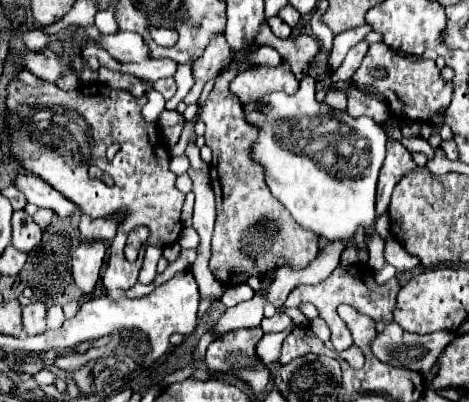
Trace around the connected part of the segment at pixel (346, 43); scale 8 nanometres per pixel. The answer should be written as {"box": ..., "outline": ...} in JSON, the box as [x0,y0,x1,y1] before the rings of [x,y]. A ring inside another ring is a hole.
{"box":[328,22,372,70],"outline":[[[364,22],[364,24],[358,26],[358,28],[344,30],[344,32],[340,32],[338,36],[334,36],[334,46],[332,46],[330,60],[328,60],[328,62],[330,62],[330,68],[336,70],[336,68],[342,64],[346,52],[348,52],[356,42],[360,42],[362,38],[366,38],[370,32],[372,32],[372,28],[368,26],[368,22]]]}

